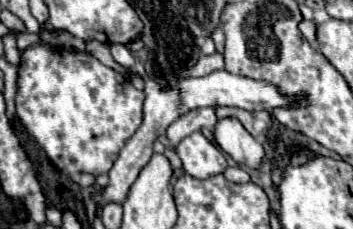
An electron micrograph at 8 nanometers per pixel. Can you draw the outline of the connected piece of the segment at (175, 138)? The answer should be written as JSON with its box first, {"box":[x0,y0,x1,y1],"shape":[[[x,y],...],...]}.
{"box":[166,108,218,148],"shape":[[[198,108],[198,110],[190,110],[184,116],[180,116],[168,130],[166,130],[166,138],[170,142],[168,148],[176,148],[176,144],[190,136],[192,132],[200,130],[200,128],[214,128],[218,122],[214,108]]]}

